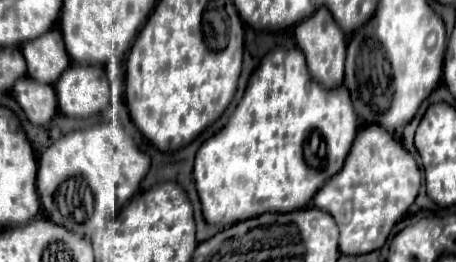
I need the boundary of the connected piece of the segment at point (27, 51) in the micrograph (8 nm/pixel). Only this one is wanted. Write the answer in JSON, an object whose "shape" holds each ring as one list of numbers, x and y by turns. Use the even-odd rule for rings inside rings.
{"shape":[[50,30,34,42,22,46,22,54,28,64,28,76,42,84,54,84,60,74,70,66,60,30]]}

